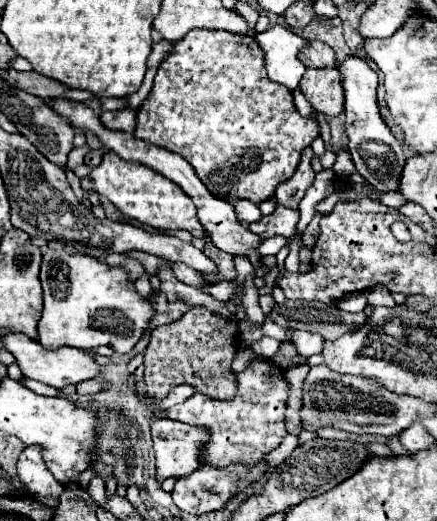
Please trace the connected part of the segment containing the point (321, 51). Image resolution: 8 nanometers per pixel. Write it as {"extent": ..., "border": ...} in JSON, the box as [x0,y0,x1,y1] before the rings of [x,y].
{"extent":[300,40,336,68],"border":[[[312,40],[310,46],[300,52],[300,58],[308,68],[330,68],[336,64],[334,50],[320,40]]]}

